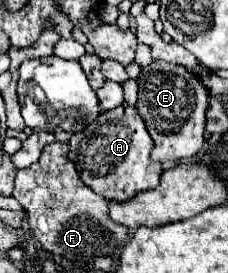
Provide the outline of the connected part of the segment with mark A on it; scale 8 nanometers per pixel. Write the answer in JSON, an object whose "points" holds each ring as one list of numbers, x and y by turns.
{"points":[[121,104,111,112,101,112,93,126,69,140,69,148,81,180,107,200,131,200,139,192,155,190,159,186,161,166,149,160,153,140,133,106]]}

